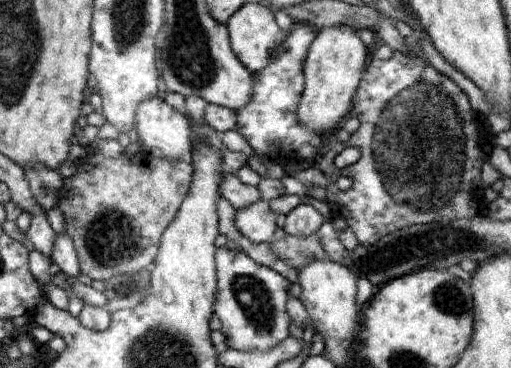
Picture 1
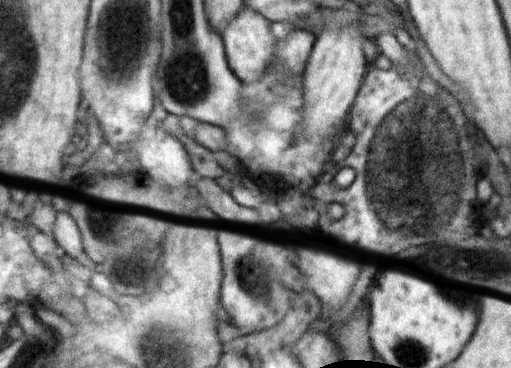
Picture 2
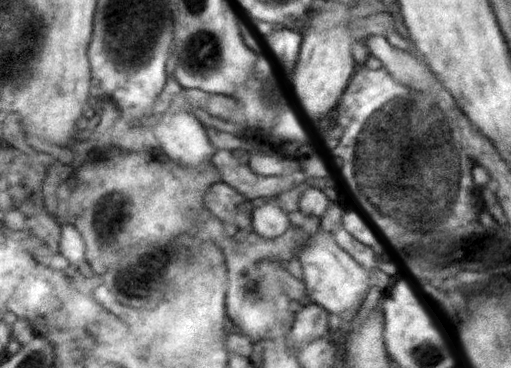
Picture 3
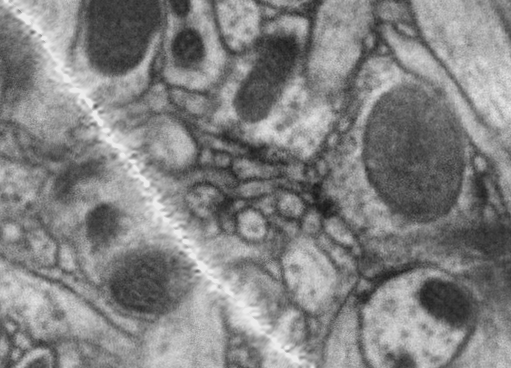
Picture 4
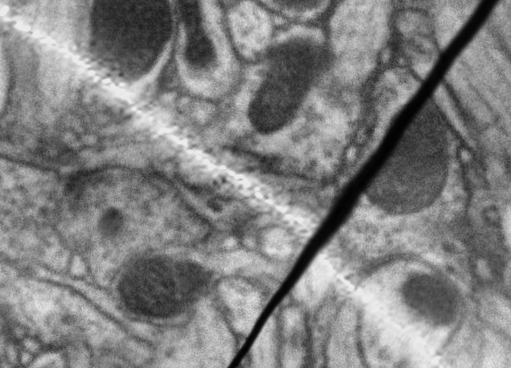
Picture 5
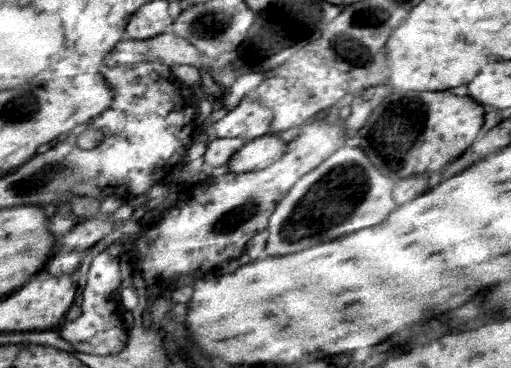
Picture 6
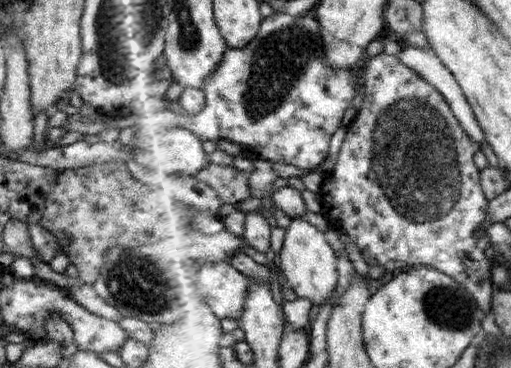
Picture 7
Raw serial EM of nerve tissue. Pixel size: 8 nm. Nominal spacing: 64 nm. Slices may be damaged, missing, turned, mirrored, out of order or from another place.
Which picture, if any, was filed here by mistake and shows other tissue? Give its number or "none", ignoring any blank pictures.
6

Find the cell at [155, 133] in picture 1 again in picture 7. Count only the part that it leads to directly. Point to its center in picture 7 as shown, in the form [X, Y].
[181, 152]

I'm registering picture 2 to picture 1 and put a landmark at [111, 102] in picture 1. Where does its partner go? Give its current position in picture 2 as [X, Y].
[106, 121]

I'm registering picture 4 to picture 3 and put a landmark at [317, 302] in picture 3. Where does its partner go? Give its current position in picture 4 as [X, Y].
[297, 305]

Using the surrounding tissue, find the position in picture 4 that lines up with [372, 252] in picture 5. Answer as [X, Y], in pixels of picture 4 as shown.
[390, 261]

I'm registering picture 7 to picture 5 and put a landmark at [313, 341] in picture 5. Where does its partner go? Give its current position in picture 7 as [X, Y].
[316, 336]

